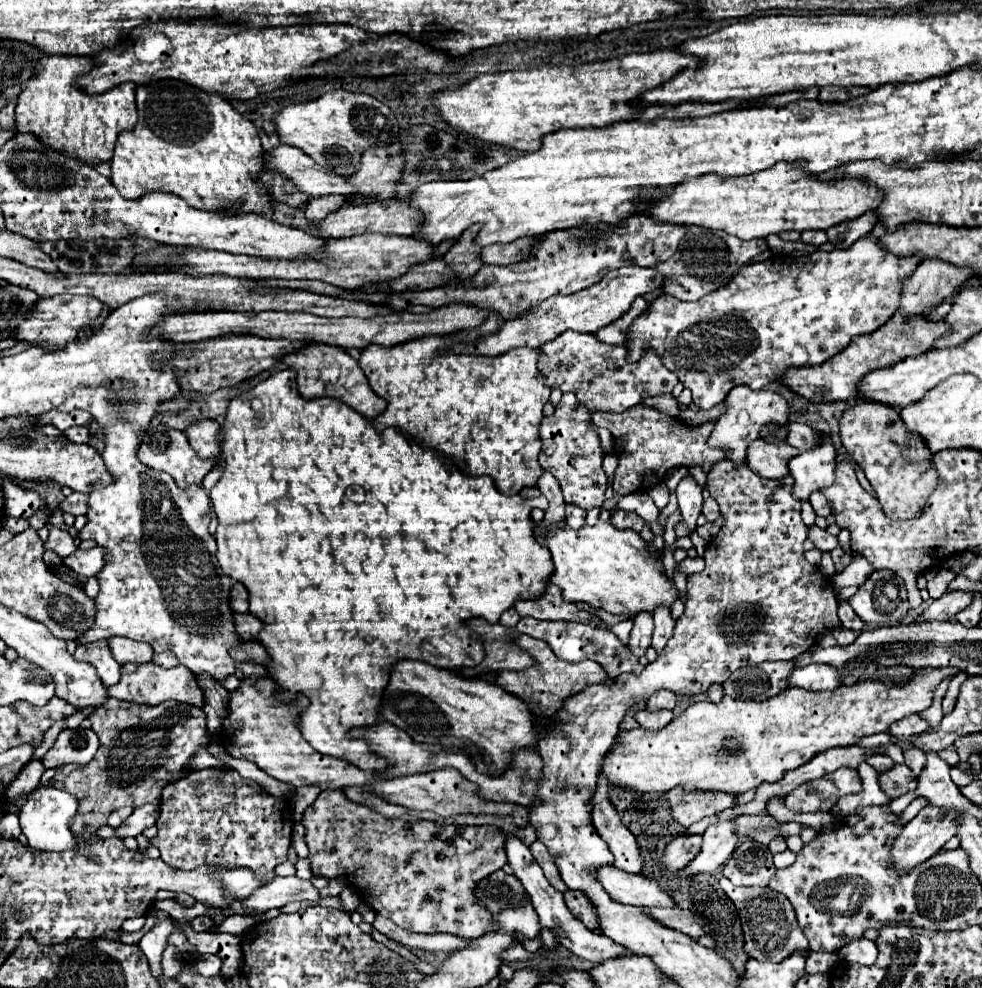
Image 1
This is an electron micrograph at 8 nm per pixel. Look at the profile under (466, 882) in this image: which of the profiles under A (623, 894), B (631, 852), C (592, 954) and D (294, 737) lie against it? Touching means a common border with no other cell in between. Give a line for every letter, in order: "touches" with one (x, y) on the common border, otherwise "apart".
A: apart
B: apart
C: touches (505, 848)
D: touches (332, 788)

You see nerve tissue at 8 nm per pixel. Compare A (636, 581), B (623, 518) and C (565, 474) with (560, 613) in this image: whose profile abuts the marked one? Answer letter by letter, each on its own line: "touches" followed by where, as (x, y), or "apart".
A: touches (561, 593)
B: apart
C: apart

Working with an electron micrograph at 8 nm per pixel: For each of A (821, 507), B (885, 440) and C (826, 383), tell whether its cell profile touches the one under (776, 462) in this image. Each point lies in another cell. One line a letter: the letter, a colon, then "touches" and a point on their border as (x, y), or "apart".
A: apart
B: apart
C: apart

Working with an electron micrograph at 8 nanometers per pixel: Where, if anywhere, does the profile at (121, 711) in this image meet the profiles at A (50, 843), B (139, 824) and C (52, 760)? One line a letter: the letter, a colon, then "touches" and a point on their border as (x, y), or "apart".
A: touches (70, 793)
B: touches (144, 804)
C: touches (93, 755)

